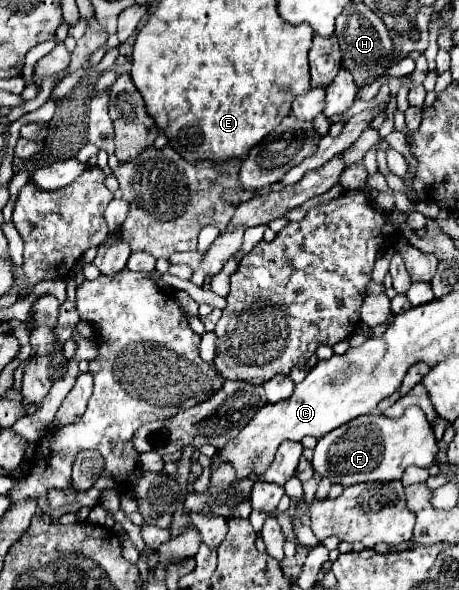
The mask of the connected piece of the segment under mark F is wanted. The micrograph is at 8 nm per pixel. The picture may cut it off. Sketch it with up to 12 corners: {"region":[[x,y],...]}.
{"region":[[417,407],[355,417],[317,441],[331,483],[431,467],[437,439]]}

